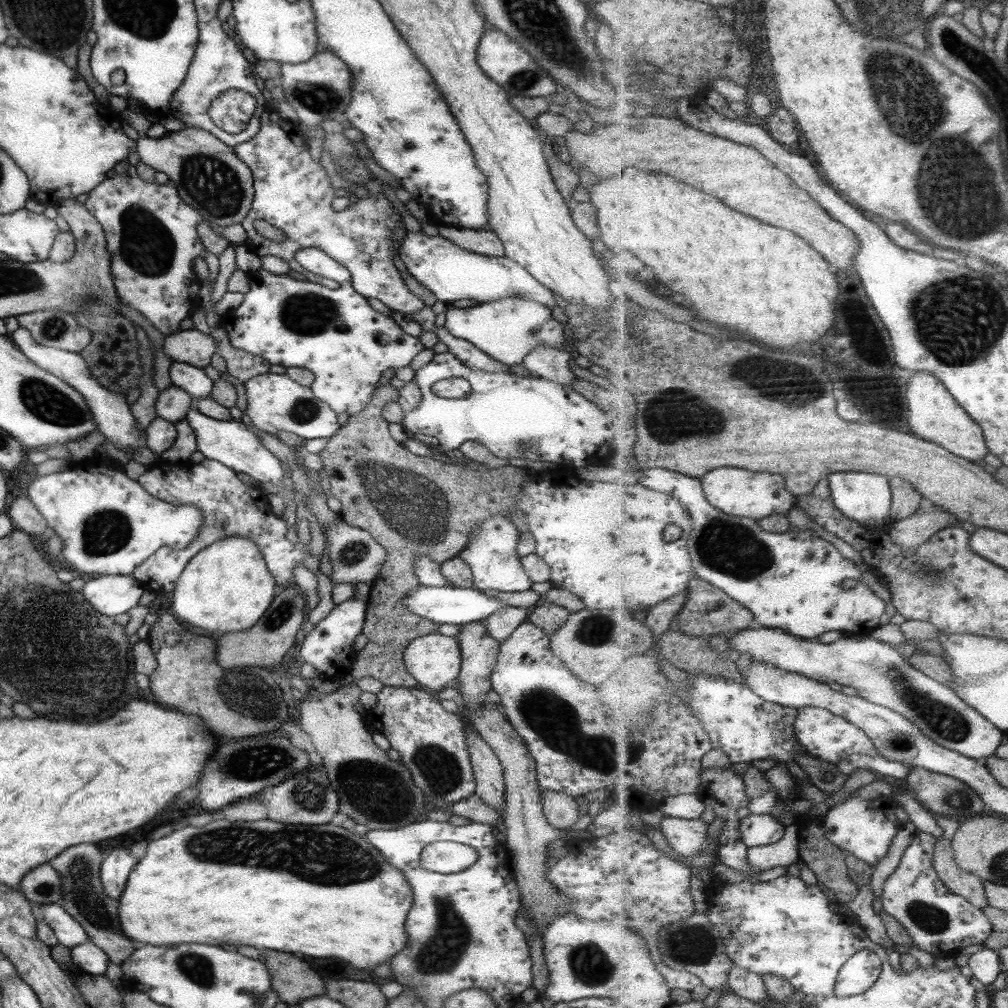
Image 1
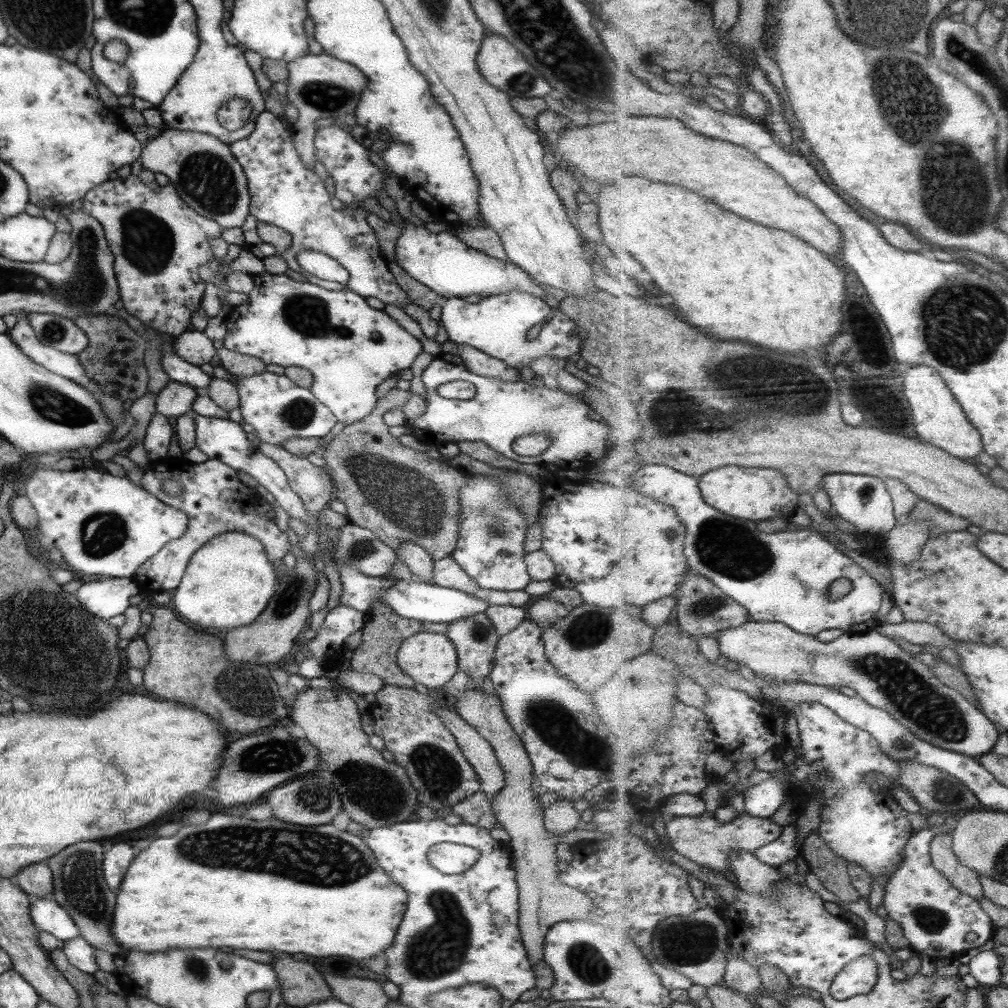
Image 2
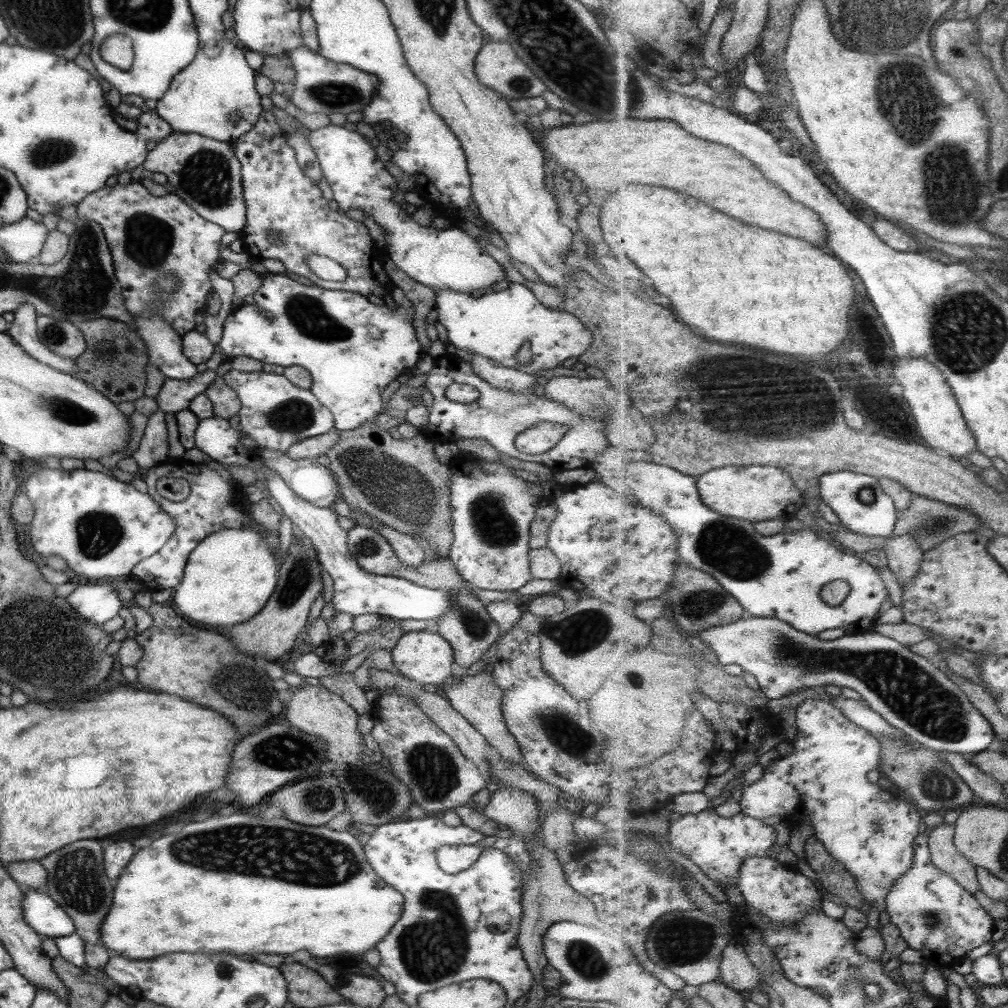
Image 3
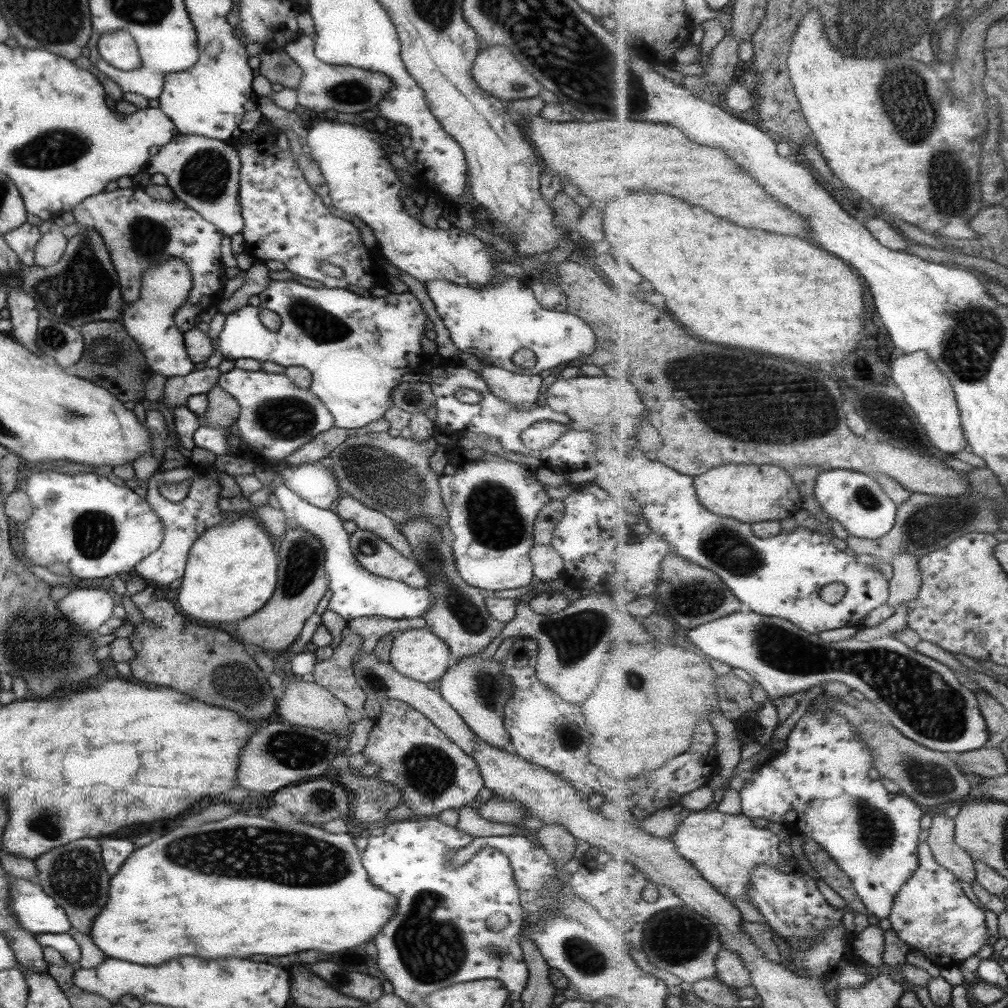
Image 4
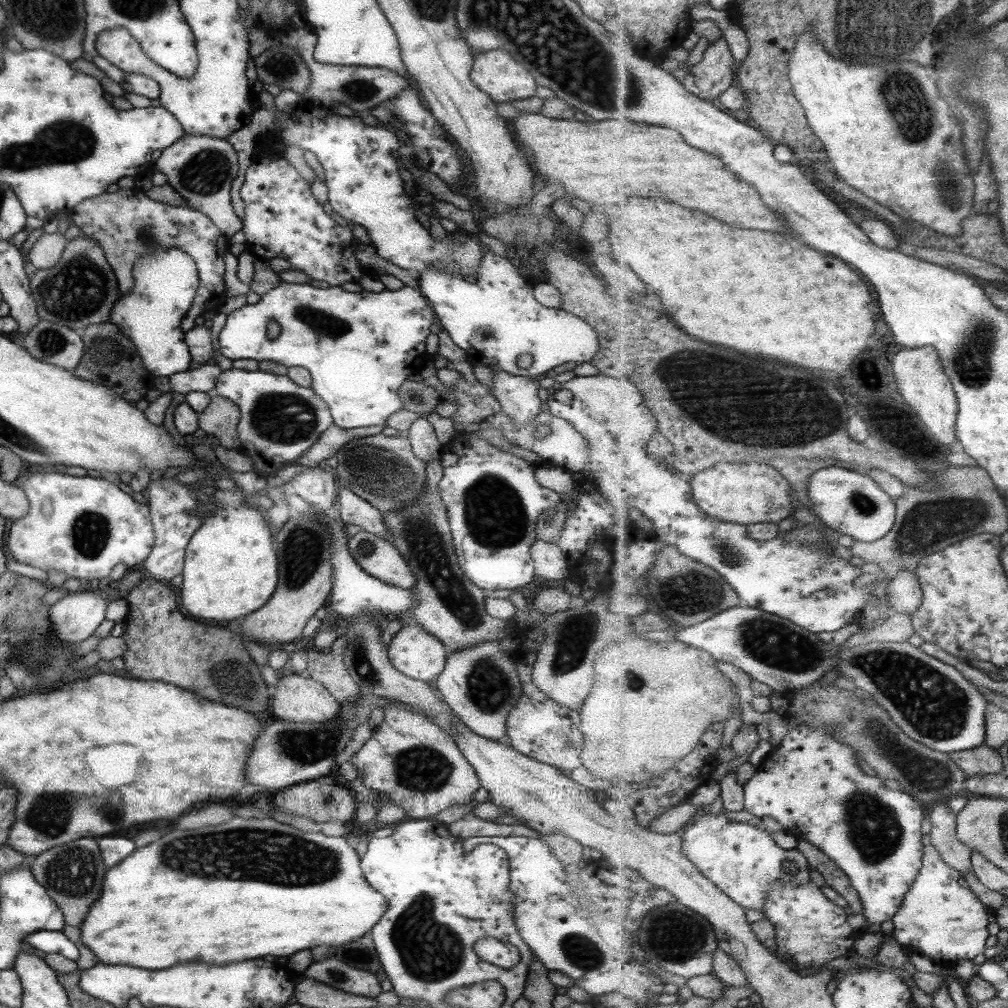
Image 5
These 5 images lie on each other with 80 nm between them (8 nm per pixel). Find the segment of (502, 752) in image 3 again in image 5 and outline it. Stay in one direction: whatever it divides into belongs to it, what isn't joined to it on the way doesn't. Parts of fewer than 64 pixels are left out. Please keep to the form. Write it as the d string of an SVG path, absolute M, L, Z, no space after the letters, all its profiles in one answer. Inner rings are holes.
M483 641L476 645L471 645L447 655L444 668L437 680L435 680L435 690L438 692L443 702L451 709L451 712L459 718L469 731L496 741L506 741L505 719L509 709L521 696L521 686L519 678L515 672L515 666L510 659L511 643L502 652L499 650L498 641Z

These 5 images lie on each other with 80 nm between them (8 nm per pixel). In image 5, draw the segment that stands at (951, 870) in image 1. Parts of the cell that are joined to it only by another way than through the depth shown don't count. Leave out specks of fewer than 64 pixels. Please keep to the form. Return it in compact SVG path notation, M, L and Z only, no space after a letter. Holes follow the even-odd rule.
M947 801L935 804L931 809L929 820L931 822L931 831L929 833L931 844L942 854L943 860L952 867L955 867L961 874L972 871L972 848L969 848L957 836L957 817L951 812L951 806Z

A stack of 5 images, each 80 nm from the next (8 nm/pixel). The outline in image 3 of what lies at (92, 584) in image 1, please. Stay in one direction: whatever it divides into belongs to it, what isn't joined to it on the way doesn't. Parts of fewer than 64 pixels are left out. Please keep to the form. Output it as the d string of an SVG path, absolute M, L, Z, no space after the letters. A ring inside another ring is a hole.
M108 580L93 586L77 586L65 600L73 612L95 626L102 626L125 606Z

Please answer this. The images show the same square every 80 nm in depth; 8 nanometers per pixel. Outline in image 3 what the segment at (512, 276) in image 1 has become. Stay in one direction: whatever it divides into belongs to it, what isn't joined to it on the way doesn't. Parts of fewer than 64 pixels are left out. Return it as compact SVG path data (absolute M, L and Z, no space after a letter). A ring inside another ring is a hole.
M329 123L311 131L307 139L311 150L314 150L318 160L322 177L325 178L329 188L331 188L331 192L333 192L333 200L337 207L341 208L342 213L352 209L359 209L363 212L364 217L369 217L377 226L380 226L383 235L385 235L385 247L387 247L387 250L381 255L383 258L389 258L393 261L393 264L409 278L423 286L431 287L433 290L449 289L467 294L470 294L473 290L485 290L485 293L493 292L488 288L491 288L492 284L498 284L497 282L503 277L505 278L505 272L501 270L499 263L483 252L479 248L479 244L471 236L468 236L463 229L455 227L448 229L424 227L413 222L411 217L407 218L407 210L403 212L395 202L391 202L391 196L397 190L395 180L389 176L389 172L377 160L371 144L367 144L367 140L357 131L349 131L341 125L337 126Z

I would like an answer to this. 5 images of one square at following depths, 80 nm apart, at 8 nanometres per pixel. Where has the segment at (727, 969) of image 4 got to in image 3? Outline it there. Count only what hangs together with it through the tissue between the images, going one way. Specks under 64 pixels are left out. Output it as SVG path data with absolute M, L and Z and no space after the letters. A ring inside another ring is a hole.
M733 942L723 951L719 980L738 992L745 993L761 982L761 970L746 953L743 943Z

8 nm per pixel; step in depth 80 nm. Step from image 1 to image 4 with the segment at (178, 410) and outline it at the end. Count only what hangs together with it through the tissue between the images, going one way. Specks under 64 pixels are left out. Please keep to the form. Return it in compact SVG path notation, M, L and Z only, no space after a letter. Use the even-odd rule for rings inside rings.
M217 367L193 369L184 375L166 377L164 385L163 405L175 408L185 404L188 396L206 393L218 381L220 372Z

